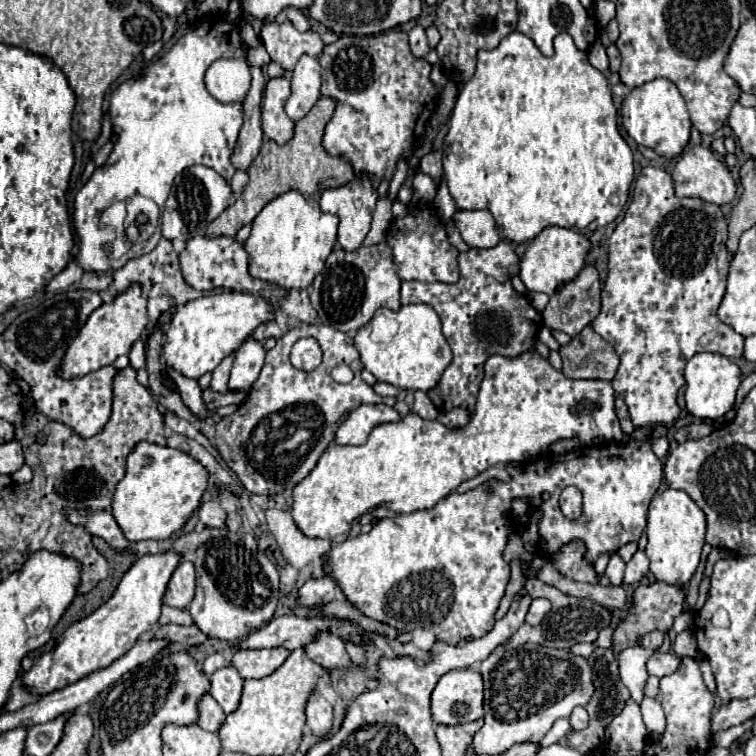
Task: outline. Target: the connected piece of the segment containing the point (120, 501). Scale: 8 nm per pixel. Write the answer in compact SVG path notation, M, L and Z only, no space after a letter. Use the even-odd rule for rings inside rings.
M136 443L126 459L126 475L118 483L112 515L128 541L168 539L198 509L208 487L208 471L188 453L156 443Z

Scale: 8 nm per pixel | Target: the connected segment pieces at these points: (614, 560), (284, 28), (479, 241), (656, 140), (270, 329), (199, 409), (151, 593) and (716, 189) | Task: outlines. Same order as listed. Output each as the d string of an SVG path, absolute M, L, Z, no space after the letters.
M614 553L614 555L610 557L608 567L606 567L606 577L612 581L612 585L620 585L620 583L622 583L622 579L624 579L624 569L626 569L624 559L622 559L618 553Z
M288 21L282 25L278 25L278 23L264 25L260 39L262 39L268 55L272 57L272 61L280 63L284 71L292 71L304 53L318 57L324 47L318 33L314 33L314 31L300 33Z
M456 211L454 223L468 247L496 247L500 235L488 211Z
M654 79L650 83L634 87L622 105L622 125L638 145L650 147L664 157L676 157L682 153L690 139L692 127L684 97L668 79Z
M270 321L268 325L258 327L256 333L254 333L254 339L256 339L256 341L266 341L266 339L270 339L270 337L274 337L274 339L280 339L280 337L282 337L282 331L280 331L280 327L278 327L274 321Z
M168 367L168 371L170 371L170 377L174 379L174 383L178 385L184 403L192 409L194 415L198 415L198 419L206 419L208 413L206 413L206 407L204 407L204 401L202 401L202 389L200 389L198 381L180 375L180 373L174 371L172 367Z
M172 551L140 557L124 573L118 589L102 607L98 607L82 621L70 625L56 649L50 655L44 653L30 671L24 671L22 685L28 687L28 691L36 691L36 695L48 695L48 691L58 691L60 687L76 683L76 679L82 679L84 675L98 671L100 667L108 667L108 663L120 659L120 655L124 655L124 651L128 651L136 639L140 639L156 625L160 617L162 595L166 591L168 579L172 577L172 571L178 567L178 561L180 555Z
M702 145L692 147L690 151L686 151L680 157L680 161L676 163L676 167L672 171L672 177L674 177L674 183L676 183L676 195L678 197L700 197L704 201L724 205L724 203L730 203L736 197L736 191L738 191L736 181L730 173L730 169L726 167L726 163L720 161L714 151L710 151Z

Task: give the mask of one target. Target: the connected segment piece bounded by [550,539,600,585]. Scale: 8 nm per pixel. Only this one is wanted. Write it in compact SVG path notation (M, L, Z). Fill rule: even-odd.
M574 539L572 543L566 543L564 547L560 547L560 551L552 553L550 561L564 577L572 581L596 585L600 577L594 571L594 563L588 563L584 559L584 551L586 551L584 543L580 543L580 539Z

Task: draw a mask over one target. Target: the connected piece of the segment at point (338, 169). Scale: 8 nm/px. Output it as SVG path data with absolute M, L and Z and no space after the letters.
M322 97L310 109L310 113L296 123L294 137L286 145L276 145L274 141L264 139L260 153L248 167L250 181L244 187L244 193L242 193L244 197L240 195L240 199L236 199L218 219L214 219L208 225L206 237L220 237L220 235L234 237L240 231L240 227L254 221L254 217L262 211L262 207L266 203L270 203L274 197L278 197L290 189L300 191L308 199L308 203L318 203L320 193L324 193L326 189L332 189L332 187L342 187L344 183L350 183L354 179L352 167L346 161L342 161L340 157L330 157L322 147L324 127L332 117L334 107L336 107L334 99Z

